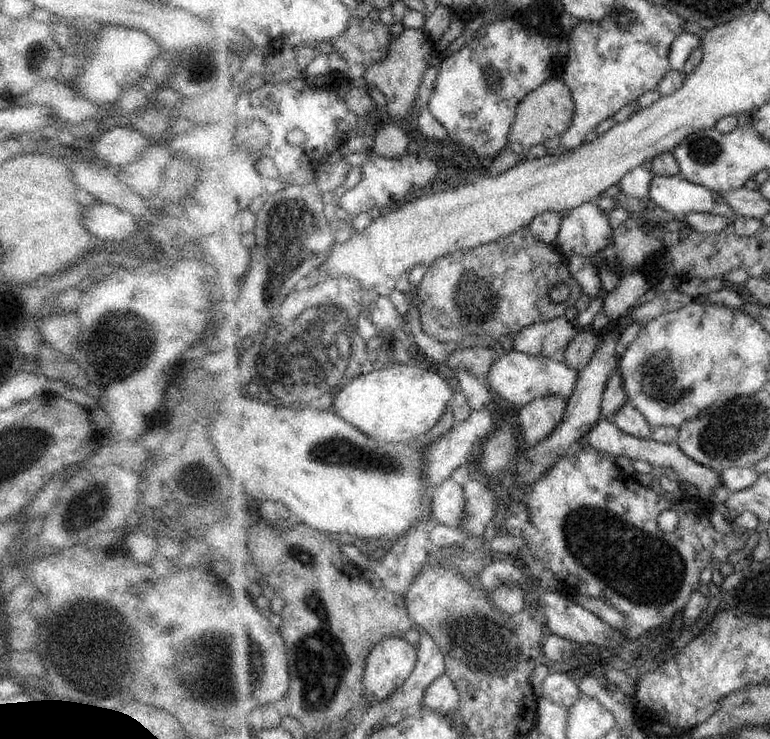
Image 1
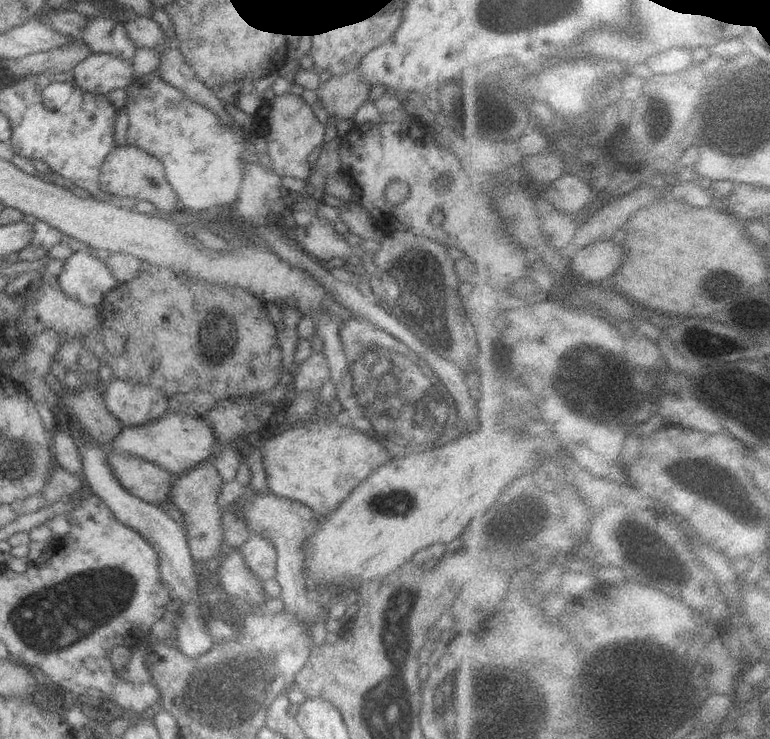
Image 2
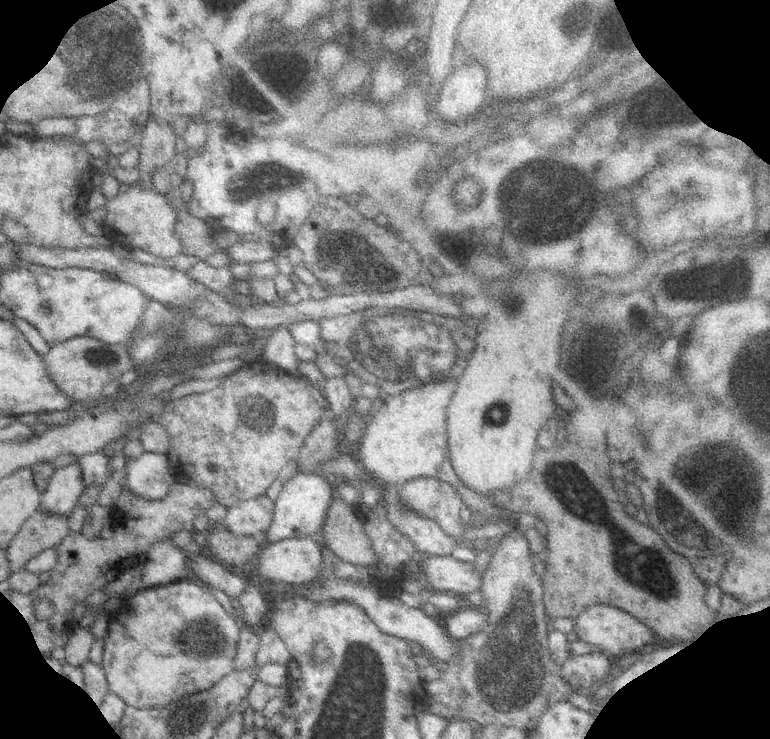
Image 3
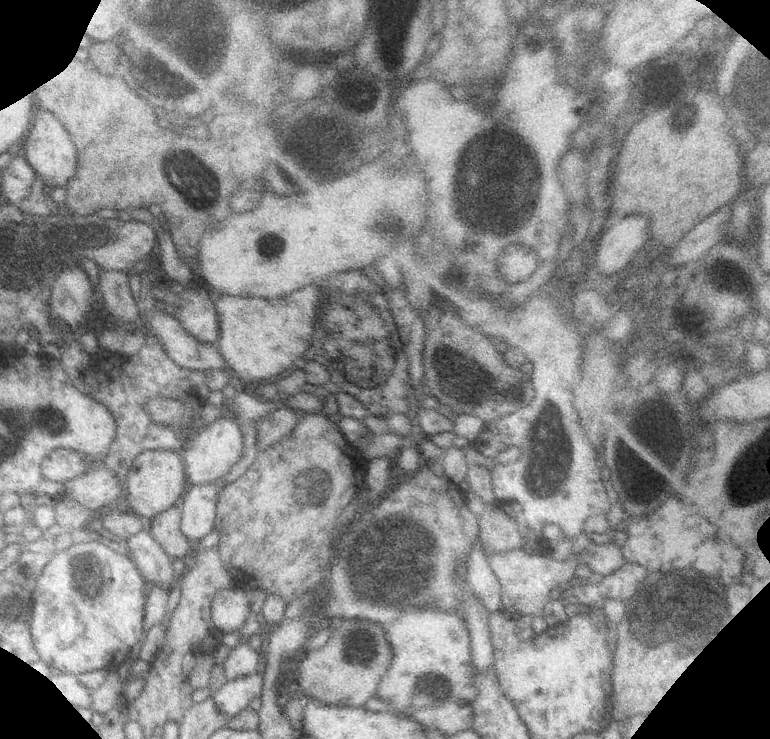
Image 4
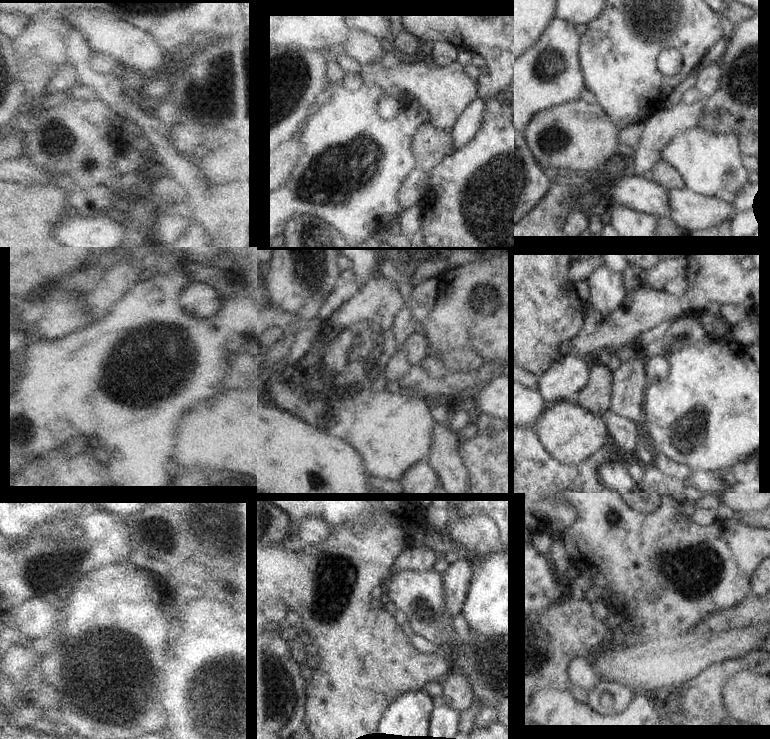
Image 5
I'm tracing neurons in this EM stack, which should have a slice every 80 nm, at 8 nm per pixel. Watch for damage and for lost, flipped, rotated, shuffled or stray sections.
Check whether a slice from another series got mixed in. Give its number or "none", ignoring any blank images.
none

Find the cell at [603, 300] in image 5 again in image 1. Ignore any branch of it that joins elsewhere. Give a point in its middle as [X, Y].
[585, 231]

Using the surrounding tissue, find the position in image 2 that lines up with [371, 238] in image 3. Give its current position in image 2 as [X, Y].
[447, 293]

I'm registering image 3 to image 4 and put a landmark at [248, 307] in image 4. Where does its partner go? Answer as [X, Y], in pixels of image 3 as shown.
[438, 441]

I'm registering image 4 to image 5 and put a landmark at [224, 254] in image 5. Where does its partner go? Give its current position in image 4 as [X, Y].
[534, 311]

